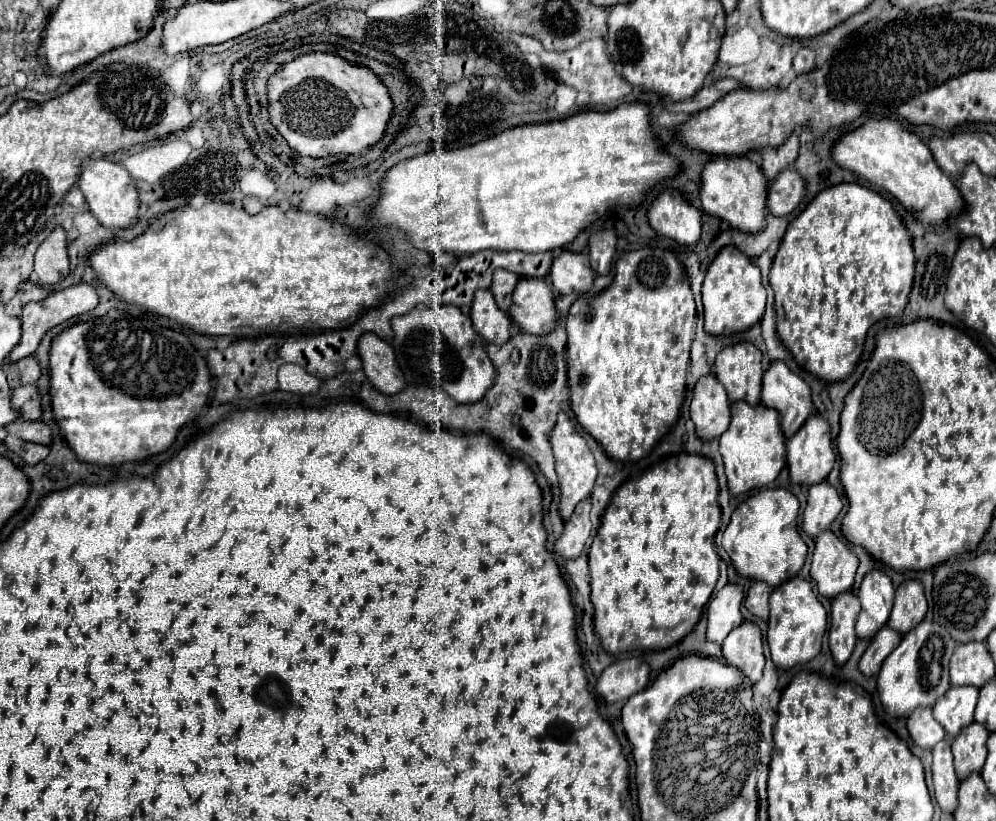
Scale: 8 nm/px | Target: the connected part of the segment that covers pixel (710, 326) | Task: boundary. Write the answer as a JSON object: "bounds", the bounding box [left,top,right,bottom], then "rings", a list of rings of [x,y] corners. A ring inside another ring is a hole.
{"bounds":[702,247,766,335],"rings":[[[724,247],[704,277],[702,285],[704,301],[704,331],[708,335],[730,335],[754,327],[766,307],[766,289],[760,281],[760,267],[748,259],[738,247]]]}

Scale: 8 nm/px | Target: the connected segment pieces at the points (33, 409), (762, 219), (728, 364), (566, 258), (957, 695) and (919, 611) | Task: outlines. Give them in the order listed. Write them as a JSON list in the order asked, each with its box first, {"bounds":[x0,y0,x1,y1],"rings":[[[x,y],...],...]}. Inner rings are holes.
[{"bounds":[12,385,42,421],"rings":[[[22,385],[14,389],[12,403],[22,411],[24,419],[34,419],[34,421],[42,419],[42,399],[36,385]]]},{"bounds":[702,157,768,233],"rings":[[[716,157],[702,171],[702,209],[728,221],[734,229],[744,233],[760,233],[766,227],[766,197],[768,181],[762,169],[748,157]]]},{"bounds":[714,343,762,405],"rings":[[[738,343],[726,347],[714,363],[716,379],[728,391],[730,403],[746,401],[758,405],[762,389],[762,353],[752,343]]]},{"bounds":[550,249,594,293],"rings":[[[564,249],[554,257],[550,281],[558,293],[586,293],[594,283],[594,269],[586,253]]]},{"bounds":[934,687,976,739],"rings":[[[950,687],[950,691],[934,705],[934,719],[946,729],[950,739],[974,721],[976,701],[976,687]]]},{"bounds":[888,581,928,635],"rings":[[[904,581],[896,589],[894,609],[888,619],[888,627],[904,635],[906,631],[914,629],[926,615],[928,603],[924,597],[924,587],[920,581]]]}]

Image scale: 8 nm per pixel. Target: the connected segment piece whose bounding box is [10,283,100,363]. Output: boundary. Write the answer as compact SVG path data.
M78 283L74 287L68 287L68 289L62 289L62 291L56 291L56 293L50 293L44 301L38 301L38 303L28 303L24 307L24 313L22 313L22 341L18 347L14 347L14 351L10 353L10 361L18 361L18 359L24 359L28 355L34 355L40 341L44 339L46 331L50 331L52 327L56 325L62 325L64 321L72 319L72 317L78 317L82 313L88 313L92 311L96 305L98 305L100 297L96 293L96 289L90 285L90 283Z

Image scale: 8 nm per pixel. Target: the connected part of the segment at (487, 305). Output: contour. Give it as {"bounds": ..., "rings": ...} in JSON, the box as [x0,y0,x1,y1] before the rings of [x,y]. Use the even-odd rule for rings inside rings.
{"bounds":[472,291,512,345],"rings":[[[478,291],[472,303],[472,325],[478,335],[488,343],[504,345],[510,339],[512,319],[496,305],[496,299],[490,291]]]}

